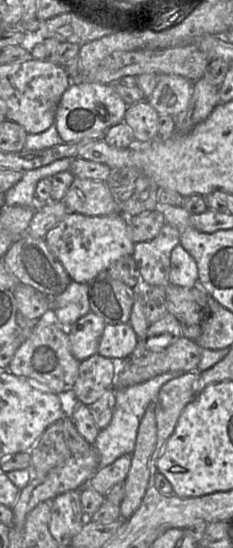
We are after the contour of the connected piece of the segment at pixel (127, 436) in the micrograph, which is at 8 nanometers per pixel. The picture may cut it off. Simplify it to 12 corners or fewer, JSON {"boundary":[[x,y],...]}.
{"boundary":[[168,372],[115,390],[109,425],[92,445],[102,469],[135,449],[138,428]]}

